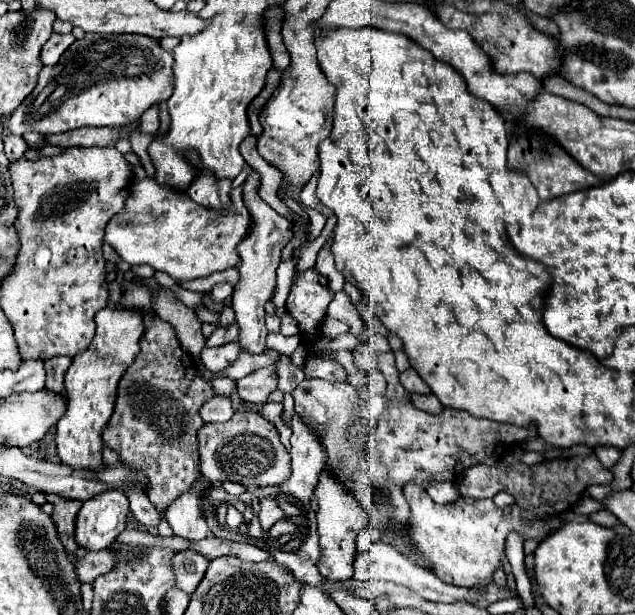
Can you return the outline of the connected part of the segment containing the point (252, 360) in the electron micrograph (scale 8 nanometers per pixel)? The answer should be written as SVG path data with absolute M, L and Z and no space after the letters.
M266 350L262 354L250 354L250 352L244 352L238 356L236 364L232 364L232 368L228 368L228 372L220 372L220 374L212 374L208 372L204 366L202 366L202 376L206 378L214 378L214 376L228 376L232 380L238 380L242 376L246 376L248 372L254 372L256 368L264 368L264 366L270 366L274 364L278 358L278 352L274 350Z

